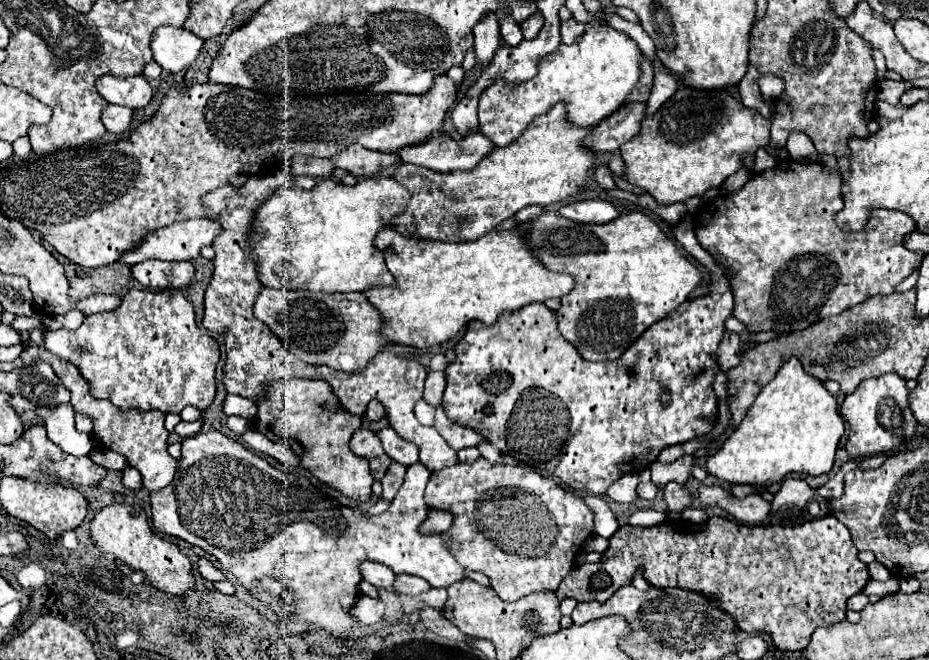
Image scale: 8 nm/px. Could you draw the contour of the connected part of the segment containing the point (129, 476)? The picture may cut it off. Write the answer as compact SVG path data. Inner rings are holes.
M127 466L127 468L123 470L123 484L125 484L127 488L131 488L131 490L142 488L142 476L139 470L137 470L137 468Z

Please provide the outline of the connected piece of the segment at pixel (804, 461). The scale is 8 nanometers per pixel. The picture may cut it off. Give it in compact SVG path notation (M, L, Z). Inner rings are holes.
M791 358L779 368L777 376L767 386L763 386L763 390L747 410L743 422L725 440L719 452L707 458L707 472L727 484L777 484L789 472L821 476L831 472L835 450L843 432L845 424L843 418L839 416L835 396L827 392L821 380L815 380L815 376L805 372L797 358Z

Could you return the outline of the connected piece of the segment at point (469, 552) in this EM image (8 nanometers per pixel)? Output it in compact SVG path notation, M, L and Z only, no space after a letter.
M485 458L433 472L425 488L425 502L429 508L451 510L455 514L453 526L447 530L455 558L465 568L483 572L491 580L491 588L509 602L537 590L557 590L587 538L595 534L595 514L577 494L523 466L491 464Z

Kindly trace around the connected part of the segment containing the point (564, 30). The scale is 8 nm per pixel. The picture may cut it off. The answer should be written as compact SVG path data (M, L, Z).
M573 18L567 20L567 22L563 22L561 24L561 42L565 42L567 45L573 44L577 40L577 36L583 34L583 30L585 30L585 24L575 22Z

